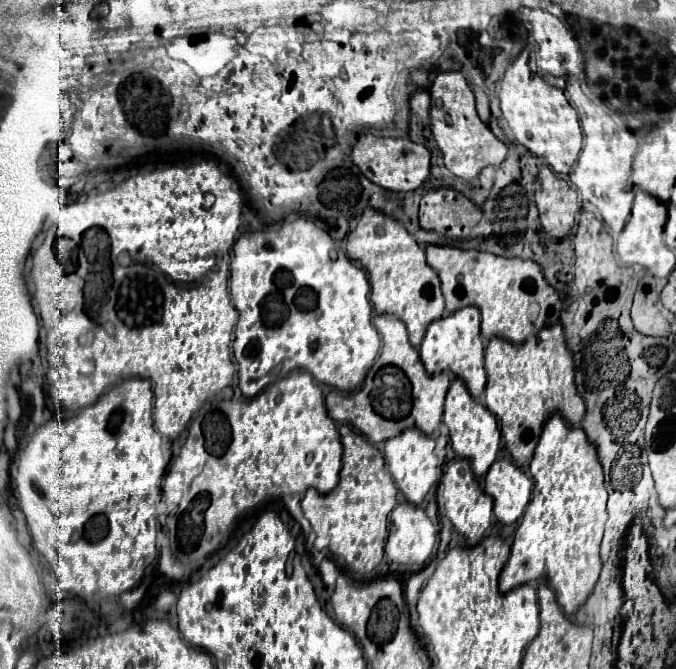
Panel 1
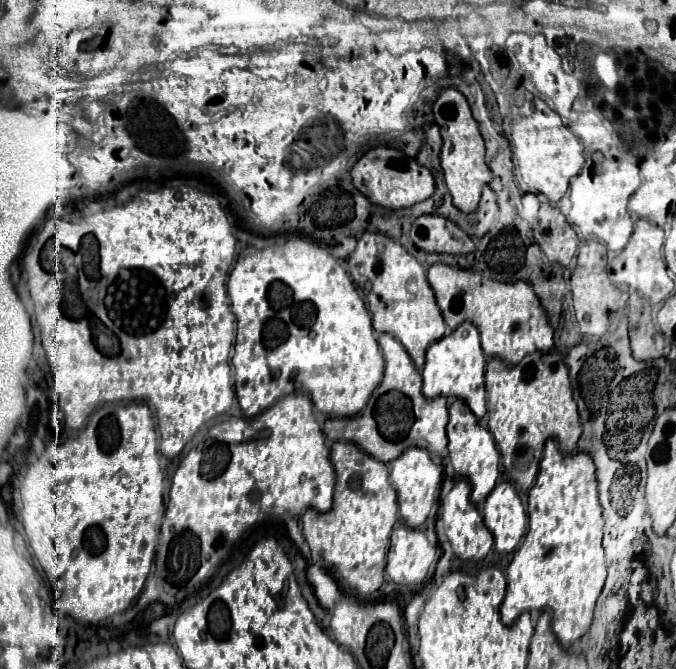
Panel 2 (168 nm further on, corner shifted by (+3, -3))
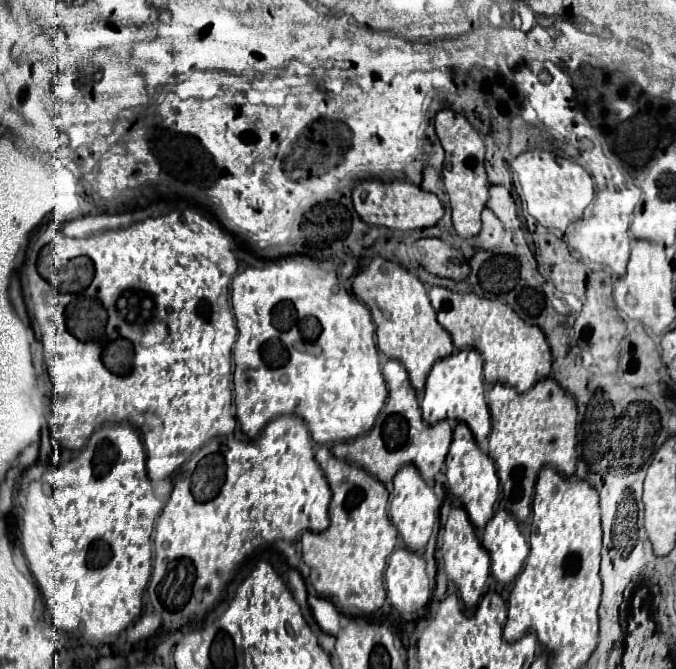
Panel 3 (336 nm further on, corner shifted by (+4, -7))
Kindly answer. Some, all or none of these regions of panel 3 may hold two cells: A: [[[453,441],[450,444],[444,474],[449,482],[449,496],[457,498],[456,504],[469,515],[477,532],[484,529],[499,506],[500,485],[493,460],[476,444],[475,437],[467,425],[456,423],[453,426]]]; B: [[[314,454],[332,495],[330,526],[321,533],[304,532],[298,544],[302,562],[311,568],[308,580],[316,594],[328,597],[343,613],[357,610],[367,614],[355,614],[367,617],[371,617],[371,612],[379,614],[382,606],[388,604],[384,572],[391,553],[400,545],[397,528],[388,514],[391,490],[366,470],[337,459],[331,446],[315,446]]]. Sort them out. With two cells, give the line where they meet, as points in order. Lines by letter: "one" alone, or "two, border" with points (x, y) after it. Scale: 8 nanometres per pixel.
A: one
B: one

